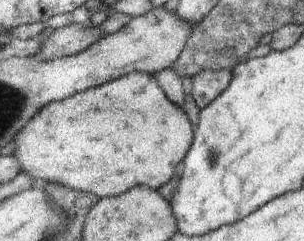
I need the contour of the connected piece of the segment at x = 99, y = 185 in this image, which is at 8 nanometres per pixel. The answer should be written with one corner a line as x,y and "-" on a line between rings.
132,72
131,74
123,75
114,81
103,83
102,86
93,87
88,91
81,91
74,97
50,103
44,107
42,111
16,137
16,157
22,163
22,169
26,173
30,173
39,184
60,183
76,189
76,191
83,191
86,194
99,196
100,198
116,197
123,194
125,191
131,190
136,186
146,186
158,190
162,186
166,186
177,174
181,173
181,166
183,159
188,154
188,149
192,145
192,125
186,117
187,112
179,105
172,103
170,97
166,94
159,81
153,75
144,74
142,72

